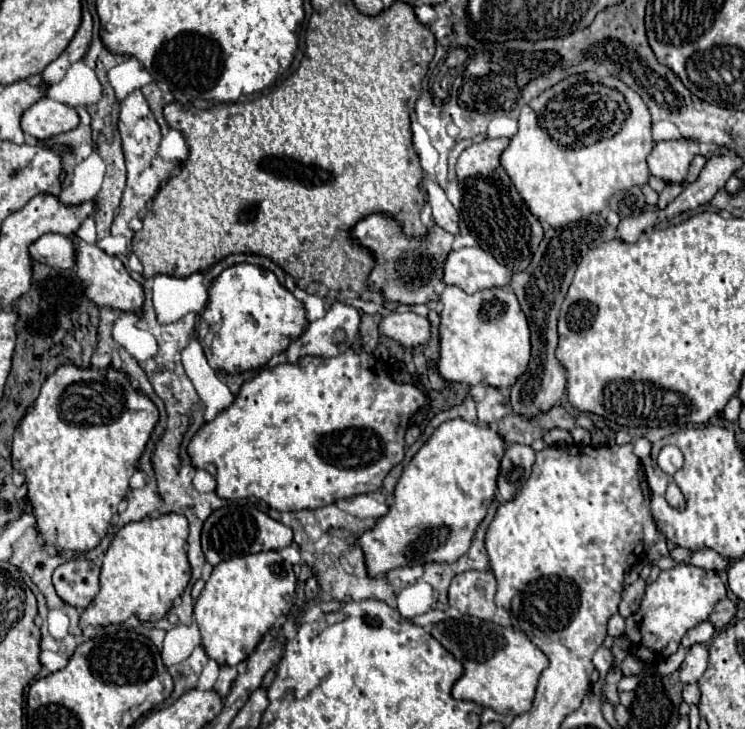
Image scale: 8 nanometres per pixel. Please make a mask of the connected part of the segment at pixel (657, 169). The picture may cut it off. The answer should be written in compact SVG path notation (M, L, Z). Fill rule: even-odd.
M661 141L647 157L651 175L661 177L665 183L683 183L691 159L699 147L691 141Z

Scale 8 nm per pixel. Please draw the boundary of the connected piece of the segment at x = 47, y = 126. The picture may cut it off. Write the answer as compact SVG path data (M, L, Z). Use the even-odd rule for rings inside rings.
M39 99L21 115L21 129L27 135L37 137L39 141L71 131L79 123L79 117L73 107L53 101L53 99Z

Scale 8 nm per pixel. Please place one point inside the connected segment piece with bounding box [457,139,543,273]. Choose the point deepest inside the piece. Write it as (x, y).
(493, 212)

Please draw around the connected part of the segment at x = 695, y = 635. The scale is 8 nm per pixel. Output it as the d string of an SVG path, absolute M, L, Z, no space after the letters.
M701 621L697 627L693 627L693 629L689 629L689 631L685 633L681 645L683 645L685 649L689 649L689 647L695 645L695 643L709 643L709 641L713 639L713 635L715 635L713 625L711 625L709 621Z

